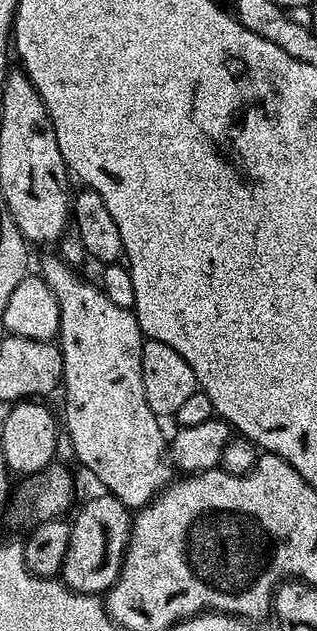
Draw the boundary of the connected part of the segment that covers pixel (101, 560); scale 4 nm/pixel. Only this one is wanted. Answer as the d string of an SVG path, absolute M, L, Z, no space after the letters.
M101 496L92 498L72 517L68 553L64 555L60 580L77 593L102 595L109 591L120 575L122 560L130 542L131 510L115 497Z

